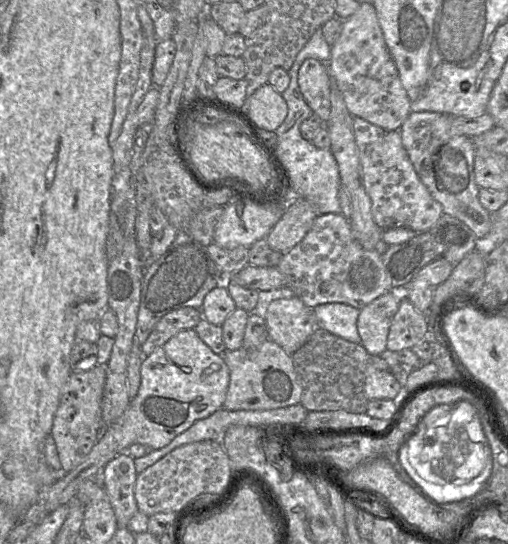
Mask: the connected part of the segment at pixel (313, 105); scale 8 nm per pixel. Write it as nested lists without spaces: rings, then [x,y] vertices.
[[[314,58],[306,59],[298,71],[298,85],[306,103],[325,124],[331,112],[328,65]]]

